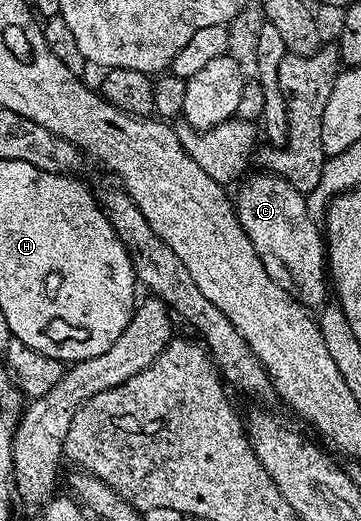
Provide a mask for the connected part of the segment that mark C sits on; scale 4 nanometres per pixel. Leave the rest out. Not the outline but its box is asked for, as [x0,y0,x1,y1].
[234,170,330,309]

